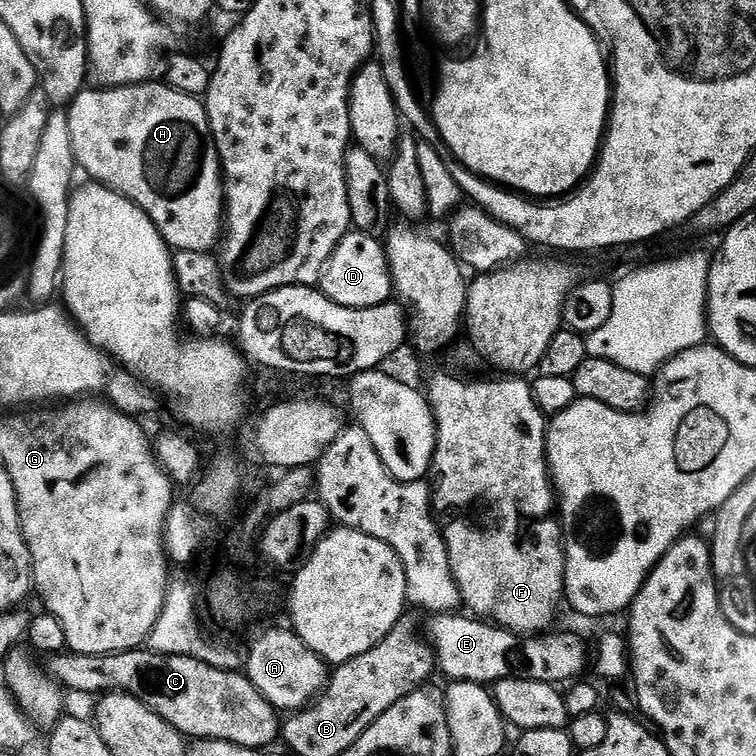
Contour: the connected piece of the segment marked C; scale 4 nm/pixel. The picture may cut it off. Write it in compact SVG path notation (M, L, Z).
M133 650L131 652L115 652L109 656L95 656L94 654L78 654L77 652L51 653L47 657L43 671L57 685L69 688L72 692L96 692L102 694L107 690L121 690L137 696L154 714L158 714L170 726L174 726L180 735L196 740L225 740L243 748L263 750L267 744L278 740L282 728L282 720L277 709L259 692L248 680L243 671L228 671L218 669L200 661L198 657L164 656L149 650Z

